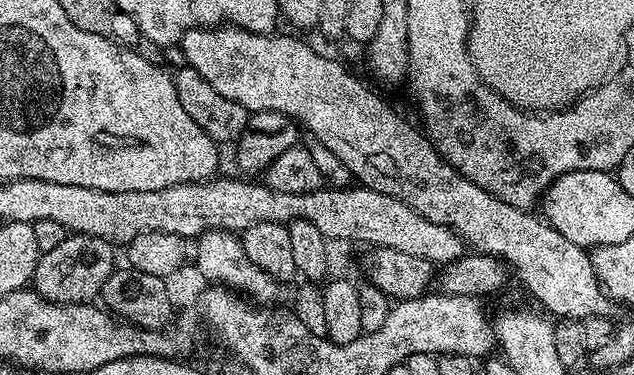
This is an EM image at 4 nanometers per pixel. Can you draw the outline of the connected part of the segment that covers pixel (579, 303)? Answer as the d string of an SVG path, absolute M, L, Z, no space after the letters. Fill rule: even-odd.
M226 24L210 28L198 26L195 30L187 30L177 46L178 49L183 49L182 61L186 65L201 72L201 76L205 76L205 80L209 80L209 84L213 84L213 88L221 92L221 96L237 100L237 104L244 106L248 112L264 110L288 114L291 110L296 110L299 113L298 121L304 127L307 125L319 137L316 138L318 143L329 148L341 160L341 164L345 164L356 183L366 186L368 190L400 198L409 208L433 220L433 224L449 227L474 253L488 254L507 263L514 277L523 281L524 288L544 306L542 309L548 315L556 319L576 320L592 316L611 318L614 315L616 303L603 291L603 286L595 275L590 253L584 247L573 244L573 240L565 240L565 236L547 225L542 217L534 218L527 210L518 210L516 206L497 200L473 180L458 174L435 151L435 145L422 129L414 130L397 111L391 110L385 99L378 98L357 75L350 74L337 59L318 54L309 43L302 42L299 38L279 33L254 34L240 26Z

